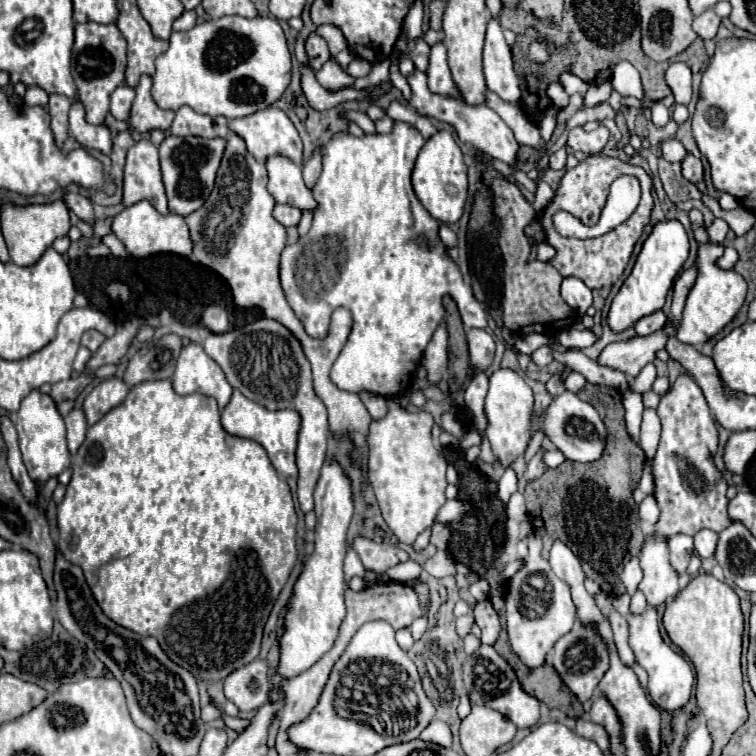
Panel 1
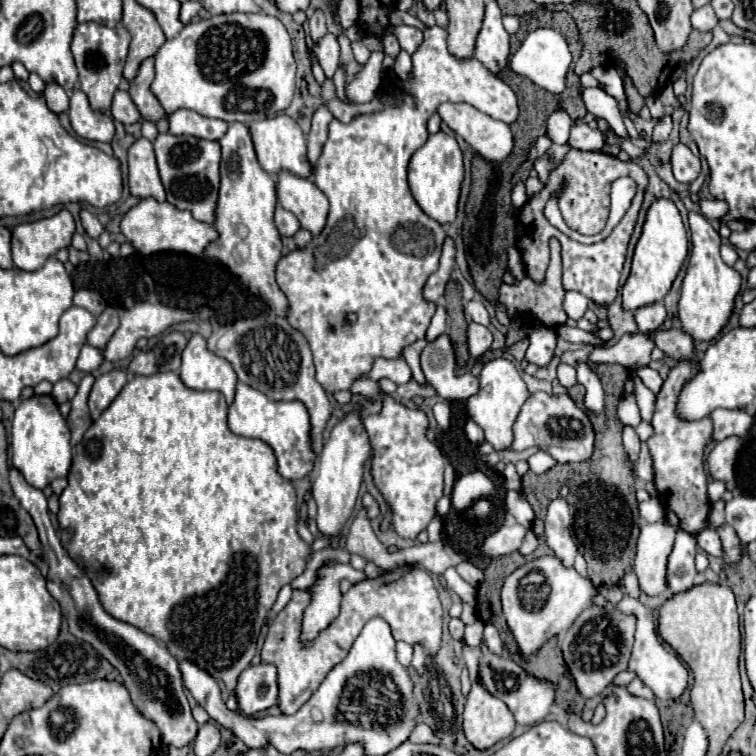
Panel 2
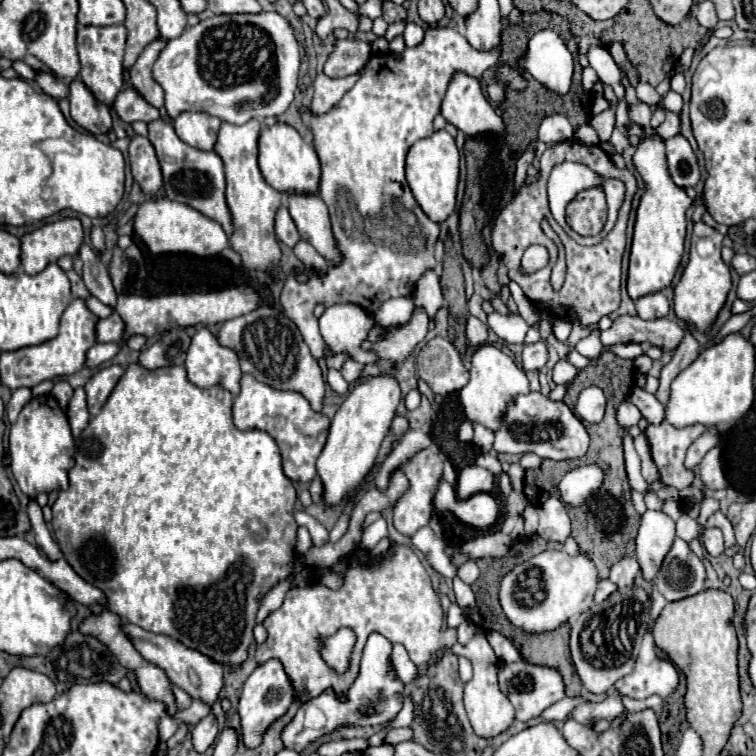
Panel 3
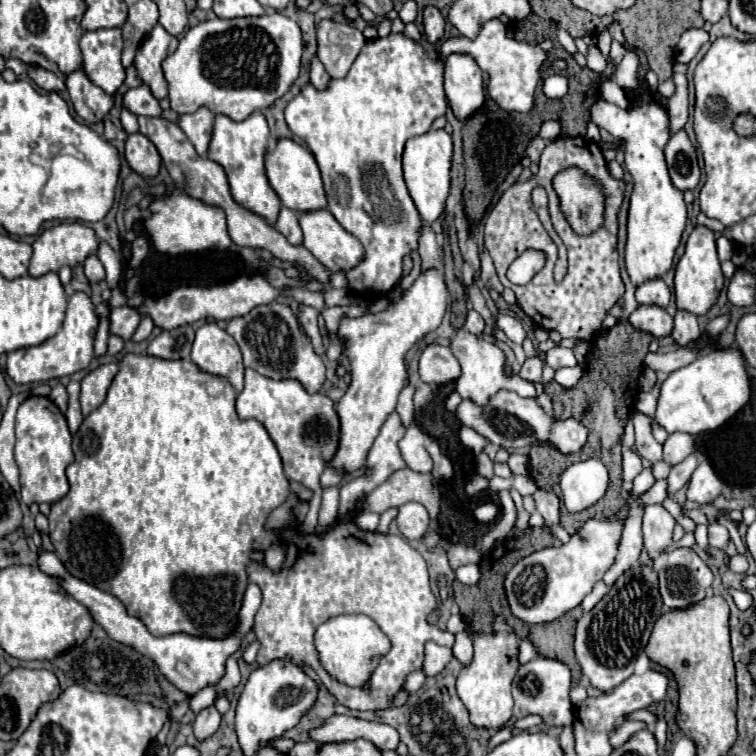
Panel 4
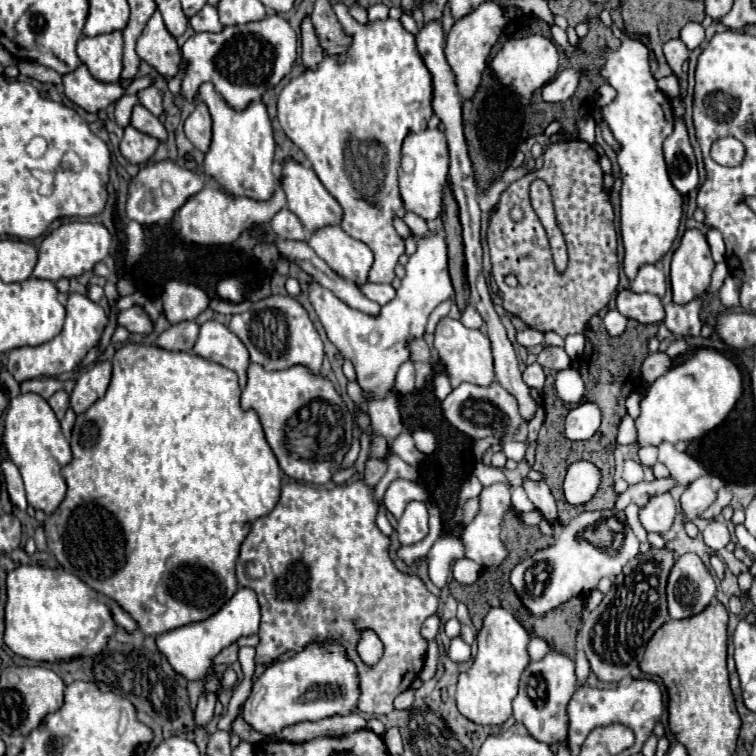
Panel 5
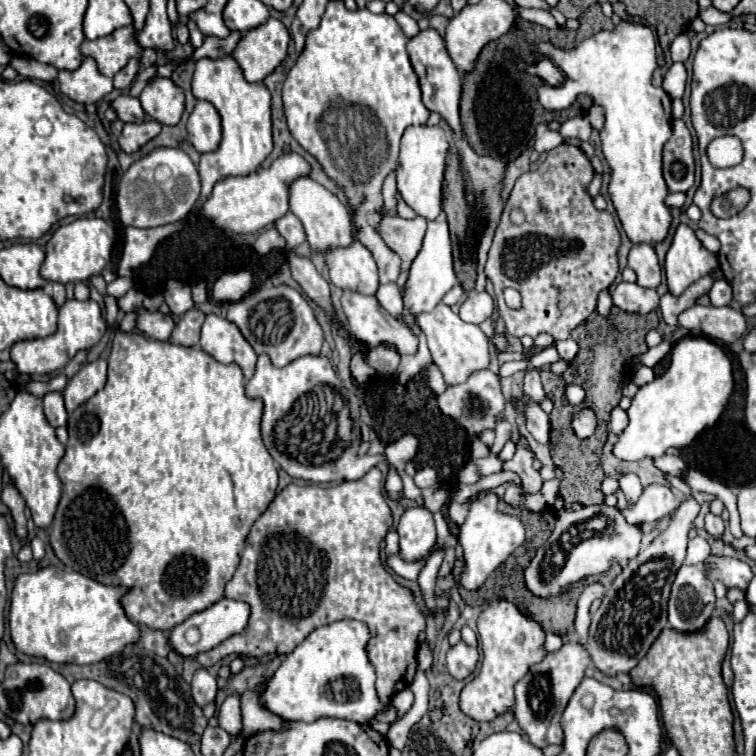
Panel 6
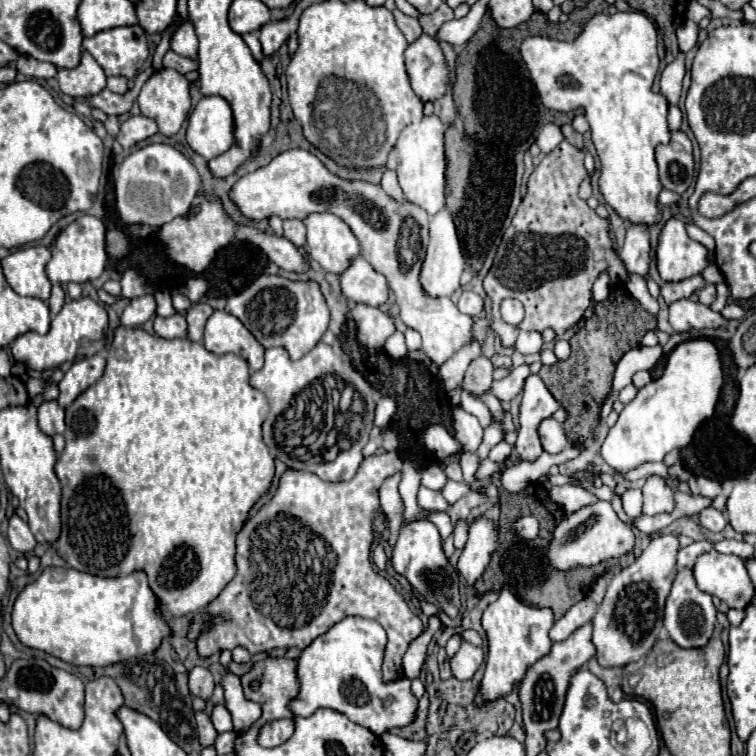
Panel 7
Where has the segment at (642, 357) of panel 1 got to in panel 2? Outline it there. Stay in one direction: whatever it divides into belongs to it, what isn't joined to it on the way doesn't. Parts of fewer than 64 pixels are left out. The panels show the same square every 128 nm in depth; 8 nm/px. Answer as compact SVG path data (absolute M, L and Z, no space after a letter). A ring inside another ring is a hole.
M640 368L640 370L636 370L636 374L642 378L642 382L644 382L654 394L662 388L662 378L660 378L658 372L654 372L654 370L650 370L650 368Z

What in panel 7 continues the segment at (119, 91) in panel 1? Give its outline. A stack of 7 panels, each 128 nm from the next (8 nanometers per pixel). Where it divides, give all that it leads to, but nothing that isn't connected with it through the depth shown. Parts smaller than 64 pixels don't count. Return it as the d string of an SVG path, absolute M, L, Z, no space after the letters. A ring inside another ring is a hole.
M160 68L142 86L136 102L144 116L156 120L160 134L170 138L180 130L192 106L188 80L172 68Z

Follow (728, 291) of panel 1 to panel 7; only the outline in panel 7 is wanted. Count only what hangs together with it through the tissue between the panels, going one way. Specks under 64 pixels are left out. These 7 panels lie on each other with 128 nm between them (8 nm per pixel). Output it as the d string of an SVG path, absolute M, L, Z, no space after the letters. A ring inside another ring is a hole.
M670 218L658 238L656 268L666 282L700 274L708 266L708 250L686 234L684 222Z

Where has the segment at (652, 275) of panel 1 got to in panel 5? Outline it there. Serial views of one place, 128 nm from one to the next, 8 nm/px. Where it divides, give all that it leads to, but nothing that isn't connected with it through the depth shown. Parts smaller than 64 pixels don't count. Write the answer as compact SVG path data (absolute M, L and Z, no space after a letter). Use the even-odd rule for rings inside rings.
M624 36L618 48L602 48L600 50L604 64L598 68L598 74L616 90L616 98L602 110L612 136L620 144L620 152L616 154L620 176L622 176L622 190L620 190L620 232L624 242L624 272L628 280L632 280L640 268L640 264L654 264L658 262L670 248L678 236L678 226L682 218L682 196L672 188L668 180L666 162L662 156L662 142L672 134L674 126L674 110L672 100L658 88L652 72L650 72L650 50L640 38Z

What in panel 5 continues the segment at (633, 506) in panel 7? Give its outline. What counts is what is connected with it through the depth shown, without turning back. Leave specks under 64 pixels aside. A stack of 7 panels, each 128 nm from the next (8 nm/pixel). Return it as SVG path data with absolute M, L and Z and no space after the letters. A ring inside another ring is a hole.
M624 462L624 468L622 468L622 478L628 482L628 484L638 484L642 482L642 466L638 462Z

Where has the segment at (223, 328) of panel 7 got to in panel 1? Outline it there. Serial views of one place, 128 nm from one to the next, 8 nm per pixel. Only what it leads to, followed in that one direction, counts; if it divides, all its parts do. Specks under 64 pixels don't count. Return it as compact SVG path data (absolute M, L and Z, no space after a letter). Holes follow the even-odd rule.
M190 342L182 348L172 384L178 394L200 392L206 396L214 396L220 410L226 408L232 396L232 386L228 384L226 374L210 356L206 356L202 346L196 342Z

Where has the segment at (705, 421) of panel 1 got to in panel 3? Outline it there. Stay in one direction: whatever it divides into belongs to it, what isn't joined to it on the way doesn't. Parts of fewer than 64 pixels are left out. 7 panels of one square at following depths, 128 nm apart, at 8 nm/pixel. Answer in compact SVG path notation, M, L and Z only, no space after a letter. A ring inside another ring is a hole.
M684 330L684 338L680 340L678 348L674 350L674 356L672 360L662 368L662 374L660 374L660 388L656 392L656 398L666 404L668 402L668 388L672 384L672 380L688 366L692 364L692 360L696 360L700 352L700 344L696 342L696 338L692 336L690 330ZM666 420L660 426L648 426L646 438L650 442L652 458L658 466L660 478L664 484L674 488L688 488L694 480L694 474L684 468L684 456L688 446L704 432L702 424L692 428L672 428Z

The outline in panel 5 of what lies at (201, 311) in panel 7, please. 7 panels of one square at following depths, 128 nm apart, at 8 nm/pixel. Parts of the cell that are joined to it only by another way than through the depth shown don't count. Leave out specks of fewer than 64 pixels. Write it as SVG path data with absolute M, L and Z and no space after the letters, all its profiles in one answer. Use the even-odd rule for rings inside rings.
M186 320L170 326L166 332L162 332L156 340L156 344L164 350L172 352L190 352L196 342L196 322Z

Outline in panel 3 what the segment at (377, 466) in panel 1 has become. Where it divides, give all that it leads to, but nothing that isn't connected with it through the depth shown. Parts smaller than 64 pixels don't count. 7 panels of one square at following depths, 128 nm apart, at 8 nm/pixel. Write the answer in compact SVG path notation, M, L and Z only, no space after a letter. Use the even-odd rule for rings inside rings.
M422 450L408 464L404 464L400 468L404 468L406 476L410 480L410 490L398 500L398 504L394 508L394 526L398 532L412 536L414 532L418 532L422 526L426 526L430 522L434 492L436 492L436 486L440 484L440 476L442 476L442 458L434 450Z

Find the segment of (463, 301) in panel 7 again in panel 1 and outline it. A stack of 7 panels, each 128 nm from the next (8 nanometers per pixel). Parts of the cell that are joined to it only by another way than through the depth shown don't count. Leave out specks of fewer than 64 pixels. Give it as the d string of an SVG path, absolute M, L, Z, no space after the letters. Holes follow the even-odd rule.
M470 328L468 336L468 351L470 364L474 370L482 372L492 364L494 358L494 338L480 328Z

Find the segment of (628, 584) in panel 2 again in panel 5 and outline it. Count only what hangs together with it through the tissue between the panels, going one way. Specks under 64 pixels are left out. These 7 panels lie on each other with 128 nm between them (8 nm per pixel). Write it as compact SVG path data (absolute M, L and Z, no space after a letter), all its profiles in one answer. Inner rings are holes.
M662 478L662 480L654 480L654 482L640 482L640 484L628 486L626 492L618 494L618 498L616 498L616 510L626 508L630 502L634 502L638 506L646 504L648 496L654 496L654 494L660 494L660 492L668 492L674 486L676 486L674 478Z

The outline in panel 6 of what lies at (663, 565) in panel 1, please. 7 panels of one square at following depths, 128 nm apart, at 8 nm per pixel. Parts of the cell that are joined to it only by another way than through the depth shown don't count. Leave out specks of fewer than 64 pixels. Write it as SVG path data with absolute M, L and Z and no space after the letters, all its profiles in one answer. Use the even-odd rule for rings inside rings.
M650 484L644 488L640 500L634 504L634 508L620 510L632 524L644 524L644 522L656 522L668 514L672 514L678 508L678 498L668 486L662 484Z

